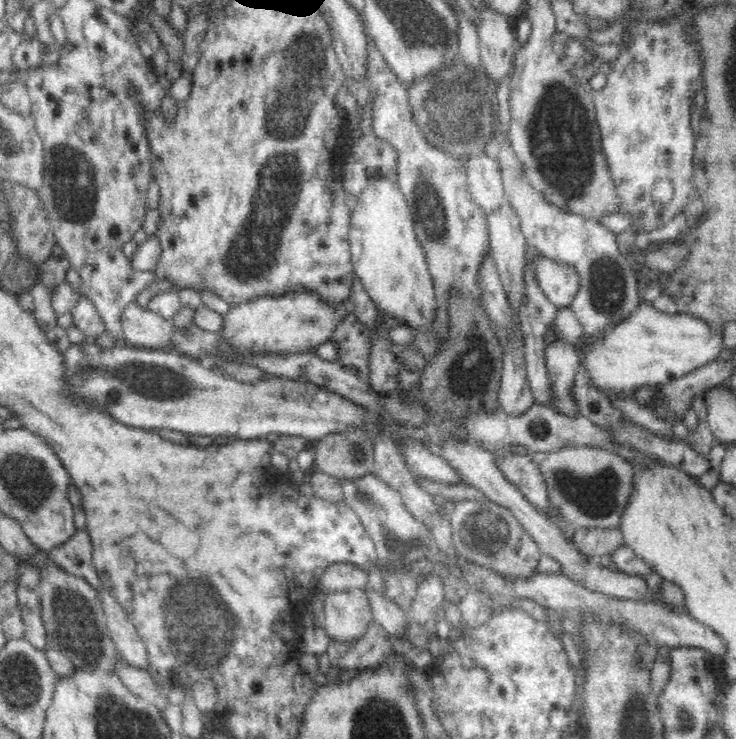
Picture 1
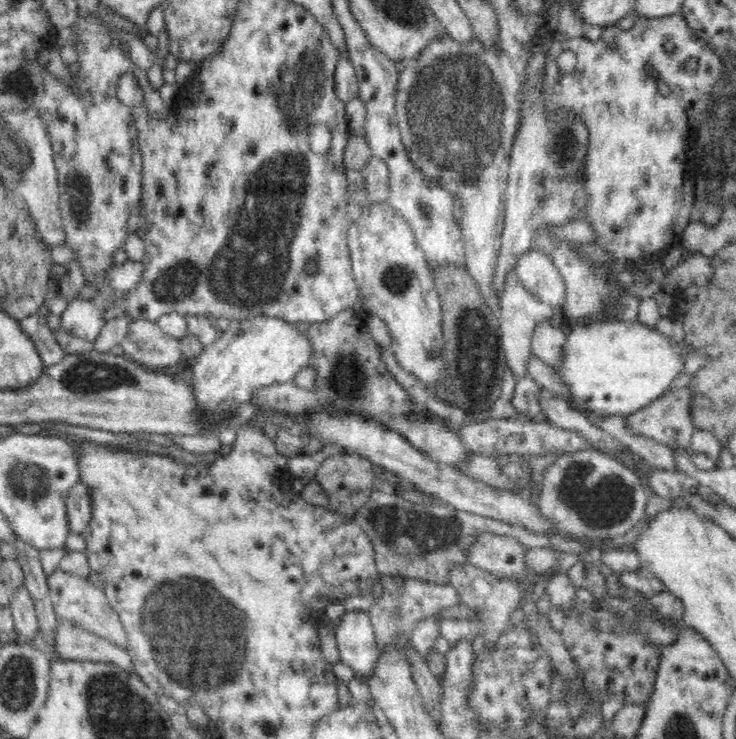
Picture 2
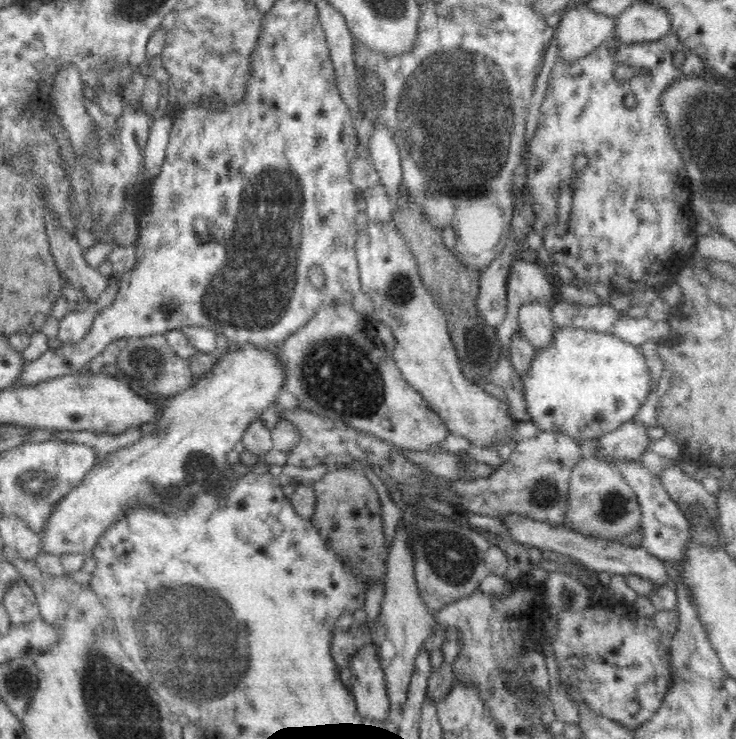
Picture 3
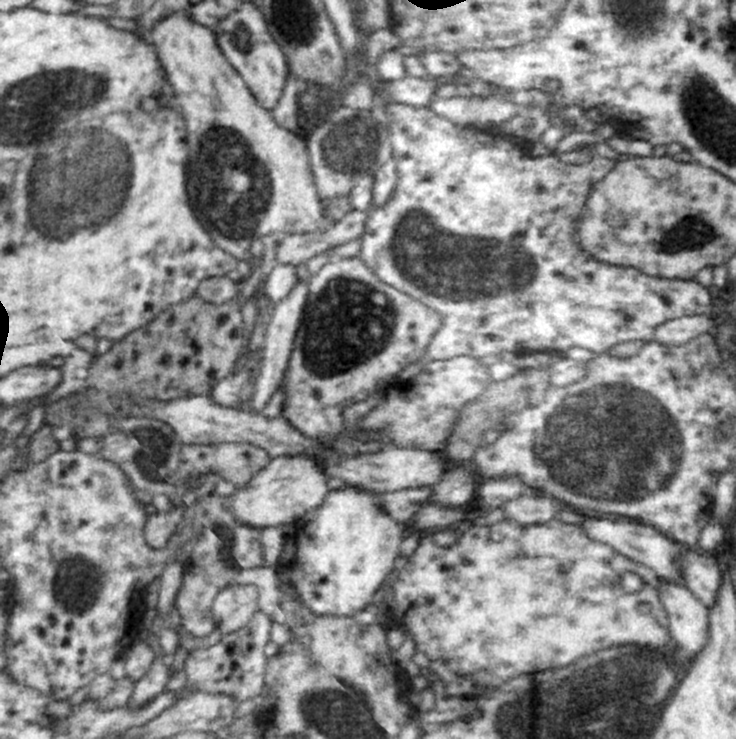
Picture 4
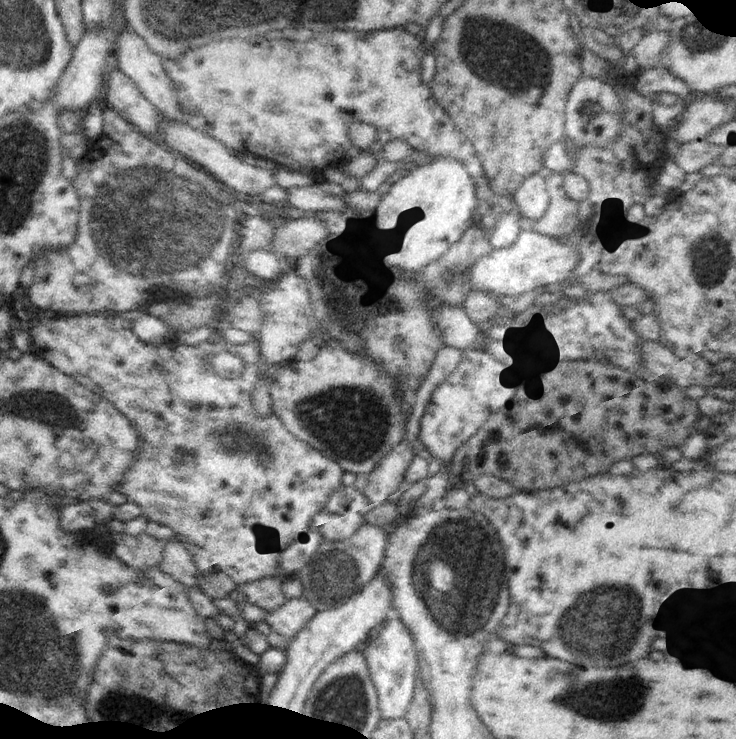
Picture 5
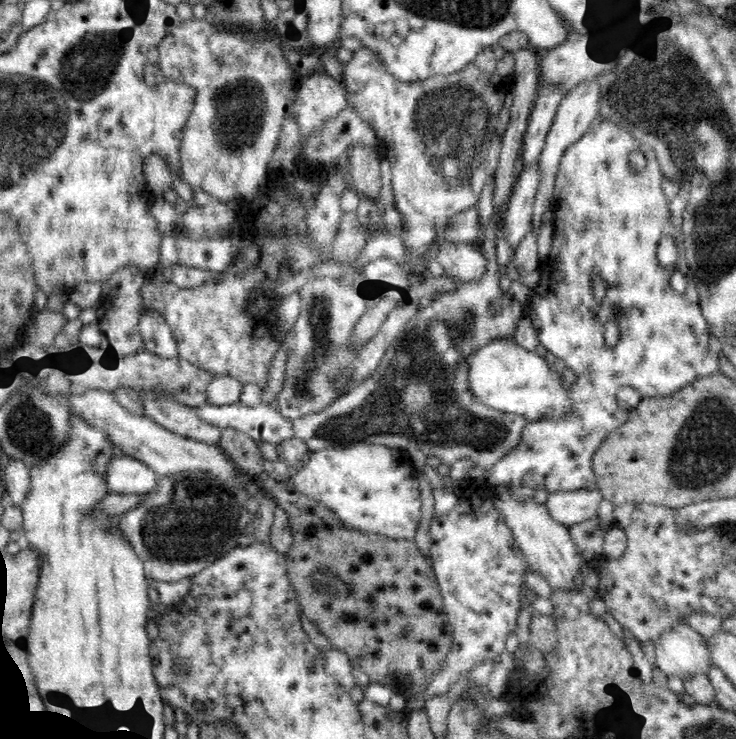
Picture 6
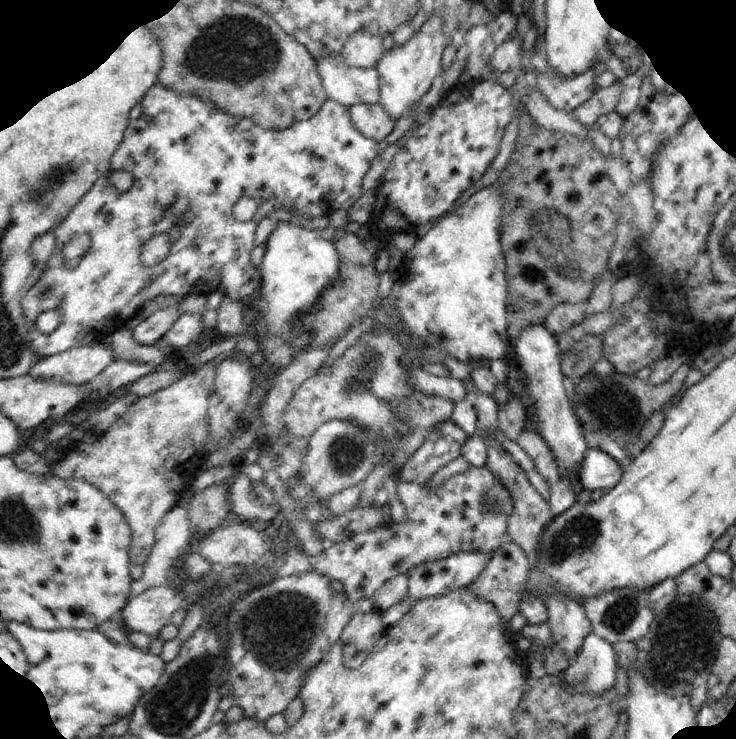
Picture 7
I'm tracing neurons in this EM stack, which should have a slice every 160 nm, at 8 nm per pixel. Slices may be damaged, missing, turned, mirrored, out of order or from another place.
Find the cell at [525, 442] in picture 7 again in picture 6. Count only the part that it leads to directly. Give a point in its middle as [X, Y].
[163, 408]

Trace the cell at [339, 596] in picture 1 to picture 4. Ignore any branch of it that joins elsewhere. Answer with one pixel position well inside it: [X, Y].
[30, 382]

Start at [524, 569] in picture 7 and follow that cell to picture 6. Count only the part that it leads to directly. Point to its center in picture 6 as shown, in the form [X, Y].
[119, 311]

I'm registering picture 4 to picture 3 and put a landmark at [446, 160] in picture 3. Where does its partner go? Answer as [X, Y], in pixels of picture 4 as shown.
[575, 431]

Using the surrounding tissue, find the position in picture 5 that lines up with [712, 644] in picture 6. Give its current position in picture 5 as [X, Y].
[721, 121]

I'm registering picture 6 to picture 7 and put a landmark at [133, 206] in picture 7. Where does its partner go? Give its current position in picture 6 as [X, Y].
[644, 295]

